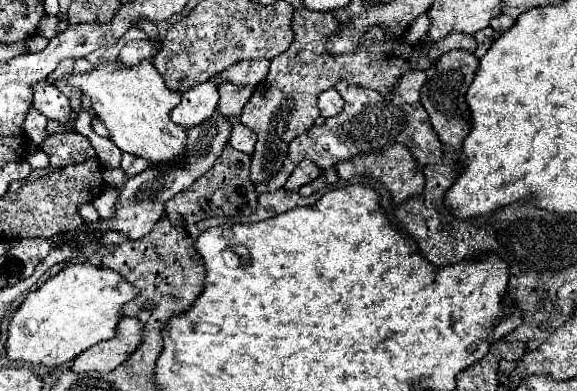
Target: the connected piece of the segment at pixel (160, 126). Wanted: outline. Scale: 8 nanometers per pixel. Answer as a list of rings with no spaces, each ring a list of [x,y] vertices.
[[[100,60],[96,62],[96,66],[88,72],[82,74],[70,74],[68,76],[68,86],[76,88],[80,94],[88,96],[92,102],[92,110],[96,112],[96,116],[104,122],[104,126],[110,132],[110,140],[128,154],[136,154],[146,158],[150,164],[166,164],[172,162],[174,158],[178,158],[184,152],[184,144],[186,144],[186,130],[172,124],[170,122],[170,110],[174,106],[180,104],[182,94],[174,92],[170,88],[166,88],[162,76],[158,74],[158,70],[154,68],[152,62],[140,62],[140,66],[124,66],[118,60]]]

